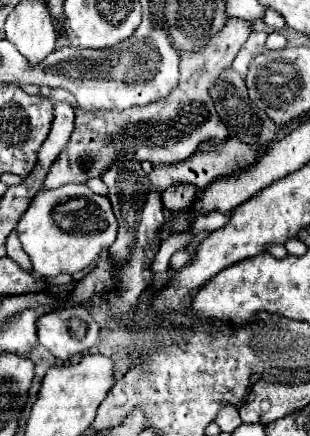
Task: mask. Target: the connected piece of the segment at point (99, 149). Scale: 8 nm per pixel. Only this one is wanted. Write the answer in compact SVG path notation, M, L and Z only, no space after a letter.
M228 20L228 24L210 40L208 48L196 54L182 52L178 86L168 96L164 96L164 100L140 108L128 108L122 112L84 112L76 108L74 132L64 150L60 152L58 160L50 166L50 172L44 180L44 188L58 188L68 182L86 182L90 178L102 176L104 168L112 166L118 156L148 160L154 166L164 166L186 160L198 150L200 144L224 142L228 138L228 128L214 112L212 98L204 90L200 90L200 86L210 86L210 78L218 78L224 68L231 66L240 46L248 40L252 24L254 22L248 20Z

